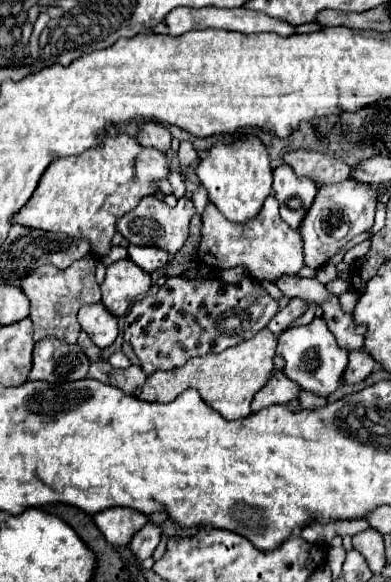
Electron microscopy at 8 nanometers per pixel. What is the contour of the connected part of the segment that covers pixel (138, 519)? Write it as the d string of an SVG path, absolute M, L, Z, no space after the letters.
M105 509L105 513L97 513L93 519L105 539L115 547L129 545L133 535L147 523L147 517L133 509Z

